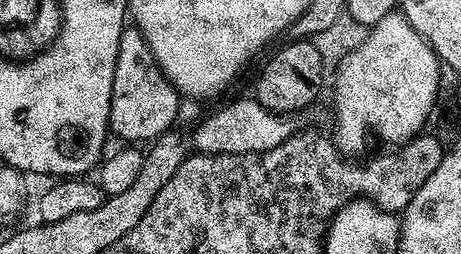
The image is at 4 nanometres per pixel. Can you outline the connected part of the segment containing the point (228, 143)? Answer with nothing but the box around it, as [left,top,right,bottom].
[189,96,297,155]

